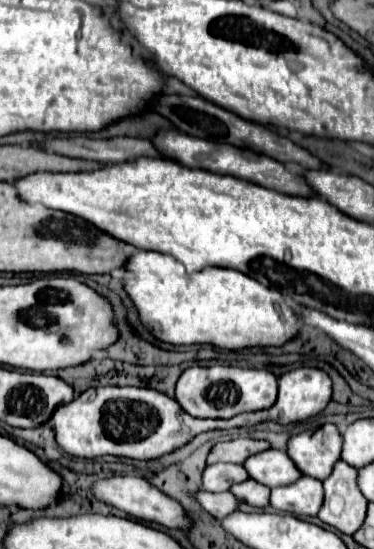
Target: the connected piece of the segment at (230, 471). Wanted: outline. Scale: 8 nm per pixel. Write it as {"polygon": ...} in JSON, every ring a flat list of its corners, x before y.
{"polygon":[[211,464,203,472,203,490,207,492,225,492,237,482,249,478,243,464]]}

